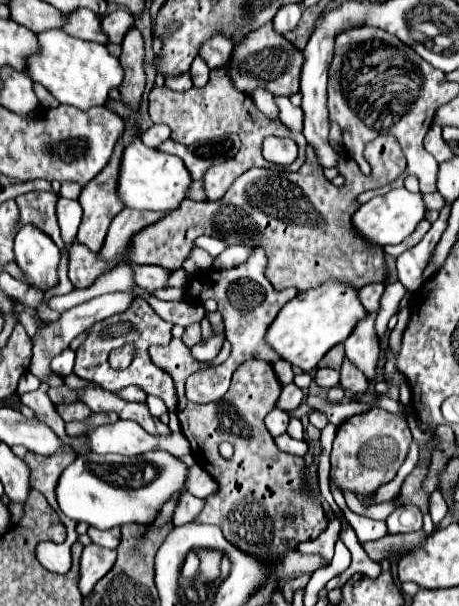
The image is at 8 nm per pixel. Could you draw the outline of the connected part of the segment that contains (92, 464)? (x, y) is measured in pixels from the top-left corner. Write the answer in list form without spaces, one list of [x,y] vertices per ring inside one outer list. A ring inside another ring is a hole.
[[[151,450],[143,456],[121,456],[121,454],[87,454],[65,468],[57,484],[59,508],[65,516],[87,522],[95,528],[109,530],[123,524],[153,524],[163,504],[173,496],[185,492],[185,478],[189,466],[165,450]],[[145,466],[153,466],[157,476],[151,482],[143,480]]]

